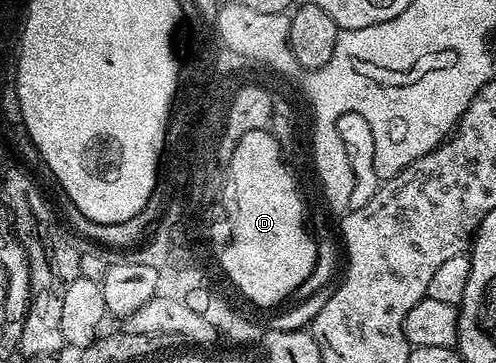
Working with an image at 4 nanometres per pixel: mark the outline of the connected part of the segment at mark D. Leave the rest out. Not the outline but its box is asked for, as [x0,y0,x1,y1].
[226,130,318,302]

